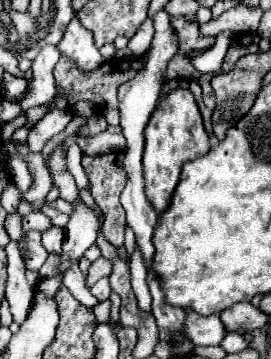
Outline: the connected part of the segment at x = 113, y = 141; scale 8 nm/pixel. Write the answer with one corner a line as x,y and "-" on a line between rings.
104,131
96,137
92,137
92,139
84,139
84,137
78,137
77,135
67,137
64,144
66,147
78,144
82,149
82,153
86,153
86,155
106,155
114,153
114,151
122,151
126,141
120,133
112,134

